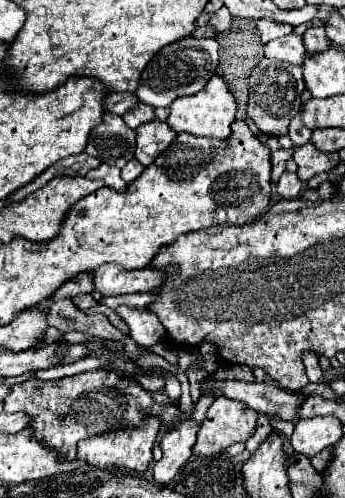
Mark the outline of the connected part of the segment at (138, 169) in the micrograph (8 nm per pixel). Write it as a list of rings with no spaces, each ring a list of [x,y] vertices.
[[[133,158],[133,160],[129,160],[129,162],[125,164],[125,168],[121,170],[121,176],[123,176],[125,182],[133,182],[141,172],[143,172],[143,166]]]

